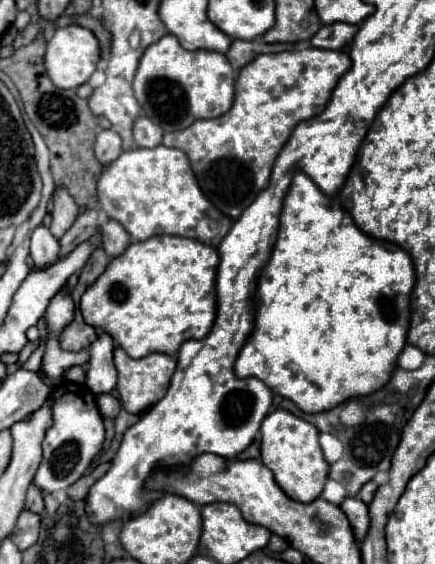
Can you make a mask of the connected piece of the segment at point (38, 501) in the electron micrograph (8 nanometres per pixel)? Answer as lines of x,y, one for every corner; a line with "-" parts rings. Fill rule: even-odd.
31,484
29,486
29,490
27,490
27,504
25,504
29,510
33,510
33,512
43,512
43,508
45,508
45,504
43,504
43,492
35,486
35,484

